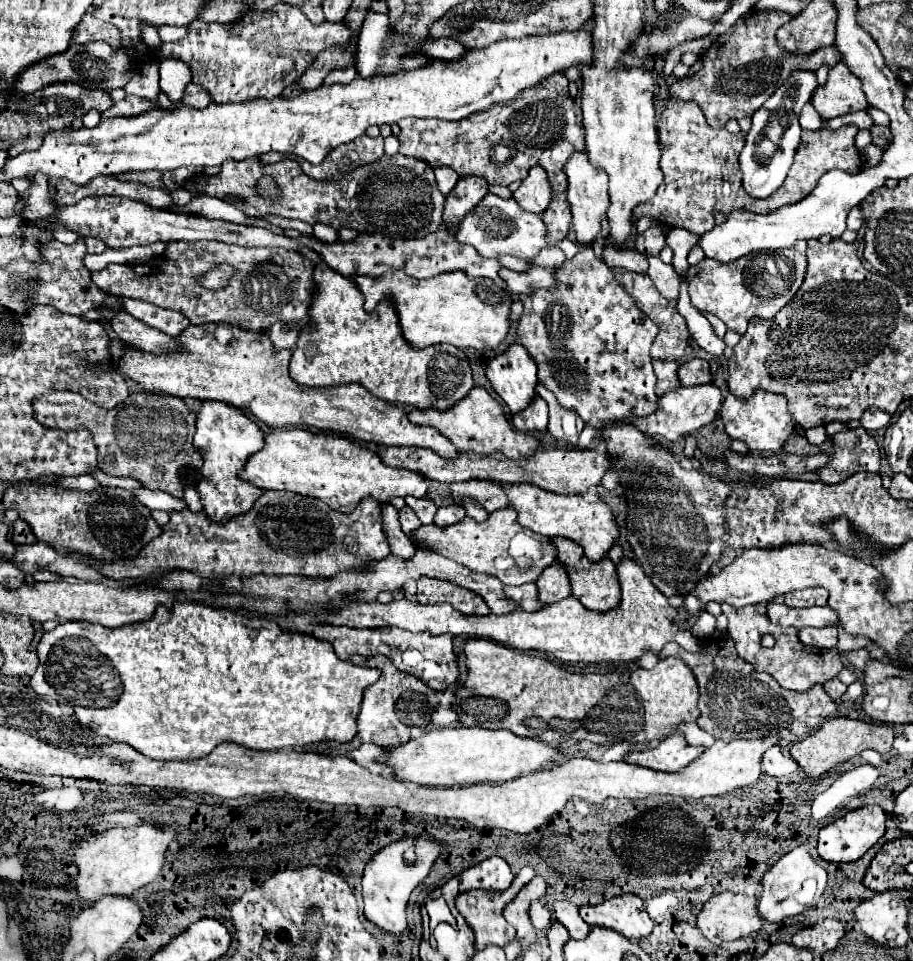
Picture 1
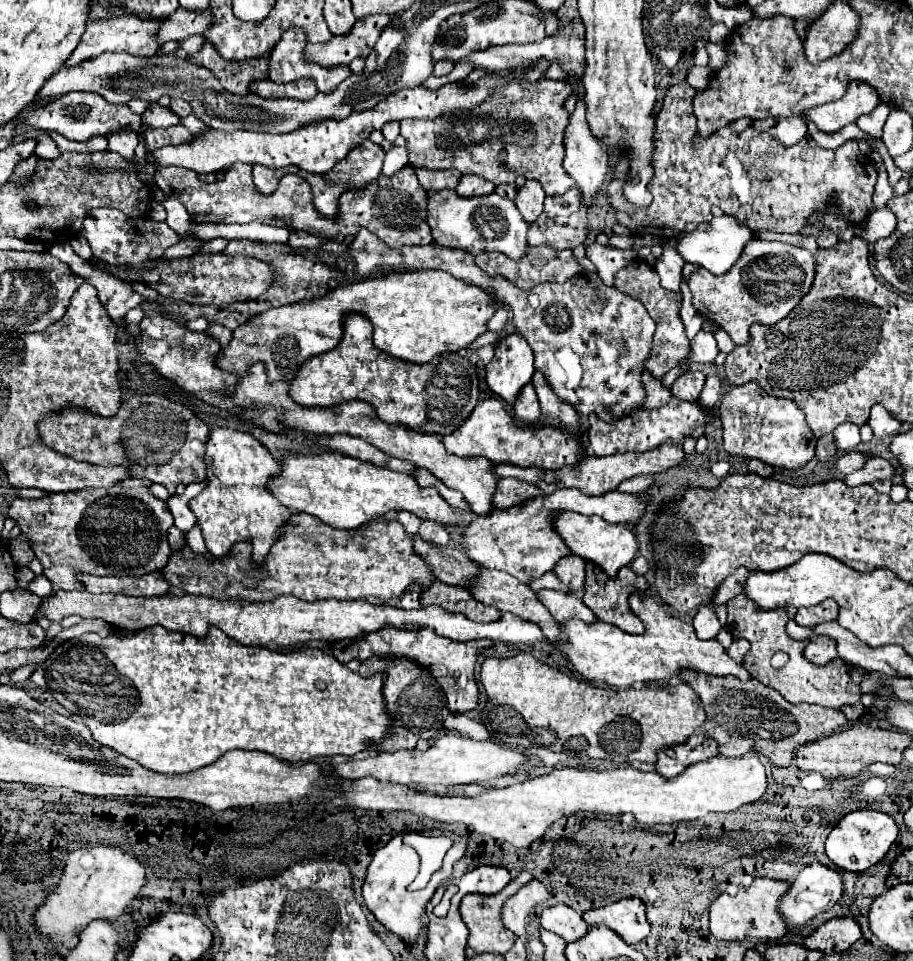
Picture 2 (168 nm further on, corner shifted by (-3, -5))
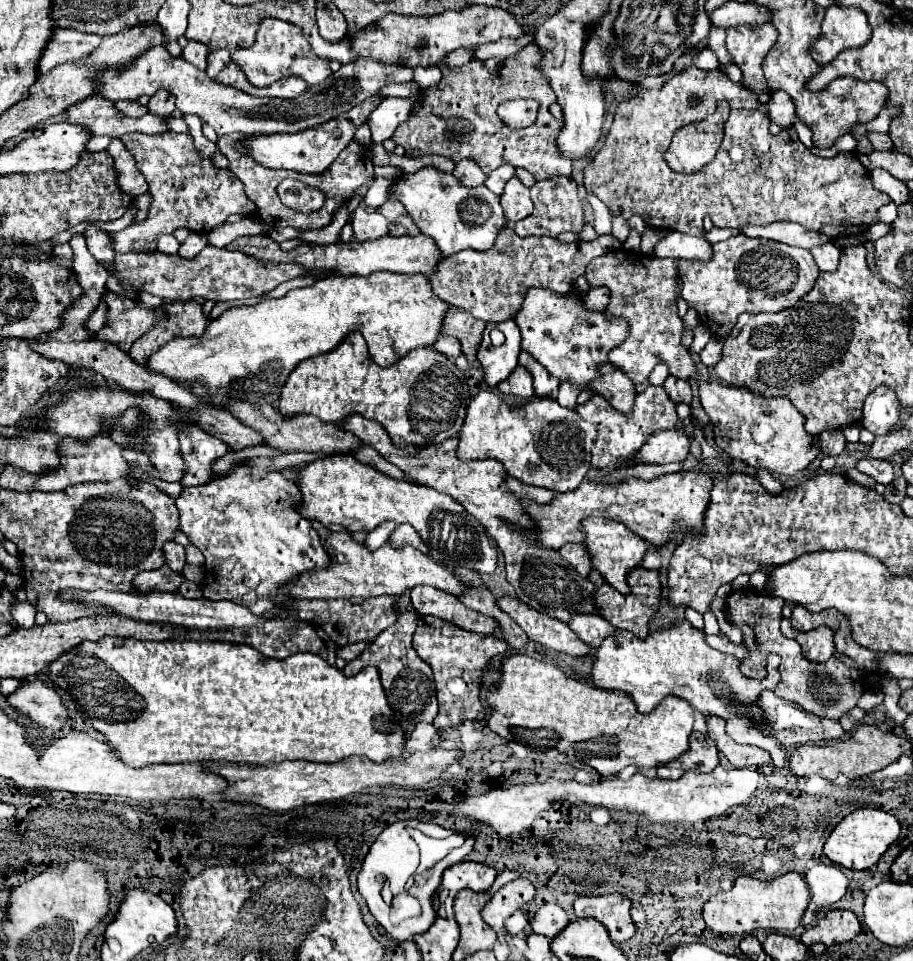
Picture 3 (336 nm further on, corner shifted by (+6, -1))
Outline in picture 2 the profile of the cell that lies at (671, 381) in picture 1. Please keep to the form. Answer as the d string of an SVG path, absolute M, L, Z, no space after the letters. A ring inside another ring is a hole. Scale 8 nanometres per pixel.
M648 372L642 374L642 384L644 384L644 390L646 390L642 410L656 410L660 406L666 406L666 402L672 398L670 388L664 388L662 382Z

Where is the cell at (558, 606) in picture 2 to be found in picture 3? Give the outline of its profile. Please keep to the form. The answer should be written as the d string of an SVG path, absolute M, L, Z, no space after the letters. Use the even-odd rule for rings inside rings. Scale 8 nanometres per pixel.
M573 614L569 620L569 628L589 646L599 646L605 636L615 634L617 630L599 614Z

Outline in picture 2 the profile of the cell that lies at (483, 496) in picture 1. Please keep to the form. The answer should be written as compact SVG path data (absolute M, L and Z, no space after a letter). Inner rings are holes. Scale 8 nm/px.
M500 478L492 506L504 510L506 506L516 506L518 502L524 502L536 496L544 496L544 494L534 484L522 482L516 478Z

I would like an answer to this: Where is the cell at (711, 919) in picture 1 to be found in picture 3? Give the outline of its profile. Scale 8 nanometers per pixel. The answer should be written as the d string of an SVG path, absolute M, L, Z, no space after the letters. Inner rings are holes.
M787 872L773 880L757 880L751 876L739 876L731 890L711 896L703 906L705 924L717 934L741 934L747 936L753 930L791 932L801 924L801 916L809 902L809 890L801 874Z

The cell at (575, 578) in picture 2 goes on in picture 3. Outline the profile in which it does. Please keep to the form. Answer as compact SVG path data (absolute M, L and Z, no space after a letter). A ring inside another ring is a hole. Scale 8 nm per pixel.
M565 544L557 552L577 570L579 576L587 576L591 572L591 562L583 544Z

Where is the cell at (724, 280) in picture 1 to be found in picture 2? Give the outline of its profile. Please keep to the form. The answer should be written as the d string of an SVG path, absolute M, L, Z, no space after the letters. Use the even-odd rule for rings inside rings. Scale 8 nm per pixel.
M746 242L738 262L722 276L696 268L688 280L694 308L716 326L724 328L734 344L748 342L750 324L776 324L786 318L808 294L816 276L816 260L804 250L782 242Z

